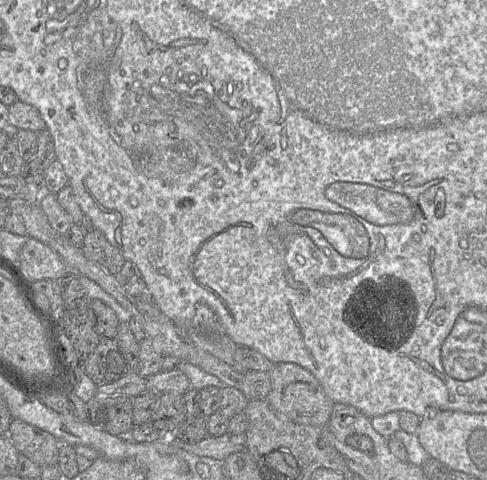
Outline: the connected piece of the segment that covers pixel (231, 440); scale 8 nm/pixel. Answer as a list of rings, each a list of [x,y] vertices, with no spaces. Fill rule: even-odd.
[[[226,433],[219,437],[208,436],[194,444],[178,442],[178,446],[200,457],[224,461],[229,455],[245,450],[246,435]]]

